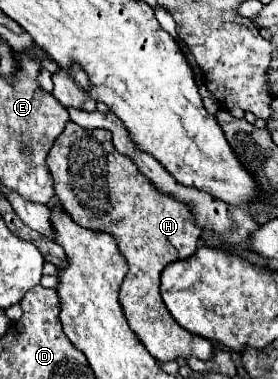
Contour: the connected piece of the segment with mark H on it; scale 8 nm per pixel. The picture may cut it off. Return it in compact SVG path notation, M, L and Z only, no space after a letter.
M68 121L48 153L48 169L54 179L54 193L62 209L80 227L110 233L128 261L128 273L120 285L120 305L130 329L158 361L176 357L212 357L212 343L180 327L160 297L160 273L168 263L188 259L198 249L200 227L190 207L170 195L160 193L152 181L140 173L130 157L122 157L112 145L106 129L82 129Z

